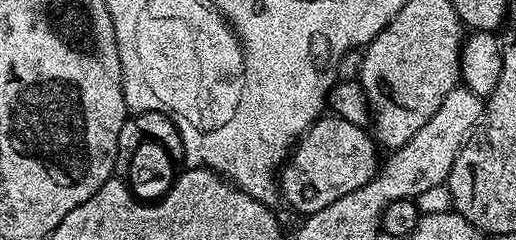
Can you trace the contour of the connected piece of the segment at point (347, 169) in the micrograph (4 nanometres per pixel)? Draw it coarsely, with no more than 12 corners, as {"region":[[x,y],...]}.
{"region":[[321,116],[279,167],[300,216],[358,192],[378,169],[365,127]]}

